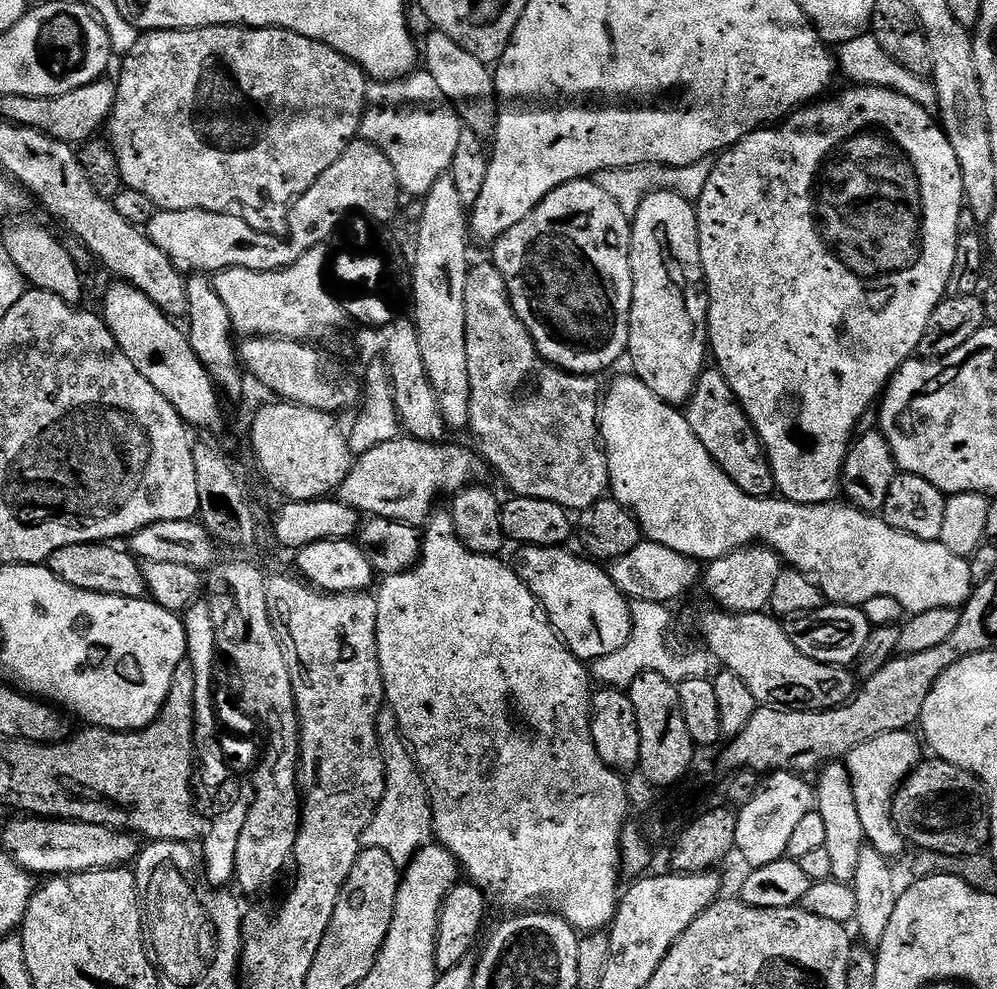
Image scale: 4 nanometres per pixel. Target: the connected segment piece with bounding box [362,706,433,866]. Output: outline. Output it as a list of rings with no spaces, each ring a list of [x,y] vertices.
[[[387,706],[380,709],[380,717],[376,719],[376,734],[384,757],[384,796],[377,803],[362,840],[367,847],[386,850],[397,866],[406,866],[417,849],[429,843],[433,835],[432,802],[428,799],[428,788],[424,785],[420,769],[400,733],[400,724]]]

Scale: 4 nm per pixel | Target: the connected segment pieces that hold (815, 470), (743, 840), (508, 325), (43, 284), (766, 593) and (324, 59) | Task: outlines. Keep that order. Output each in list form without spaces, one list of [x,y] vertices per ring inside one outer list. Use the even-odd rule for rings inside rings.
[[[870,32],[860,35],[858,38],[851,39],[850,42],[839,45],[838,48],[838,68],[842,76],[850,78],[858,84],[866,86],[876,86],[878,88],[848,88],[841,96],[836,96],[833,100],[829,98],[821,99],[819,102],[813,102],[795,112],[791,116],[779,121],[775,126],[765,126],[756,132],[752,132],[746,142],[741,142],[734,147],[727,149],[716,160],[714,170],[710,174],[710,182],[706,182],[706,190],[702,190],[700,199],[695,201],[697,216],[698,234],[700,235],[700,257],[704,267],[704,282],[708,289],[708,342],[711,355],[716,356],[715,363],[723,372],[726,382],[730,382],[730,390],[734,390],[736,400],[744,407],[744,412],[750,418],[750,422],[756,431],[756,437],[760,439],[764,446],[764,452],[768,455],[768,461],[774,474],[776,483],[775,491],[785,500],[793,500],[796,504],[823,504],[828,492],[828,424],[847,424],[853,426],[866,413],[868,407],[875,405],[881,399],[882,393],[888,387],[889,380],[906,361],[913,359],[917,355],[922,334],[926,330],[926,322],[930,322],[930,314],[945,299],[947,283],[950,282],[951,271],[954,269],[955,250],[959,242],[960,229],[960,211],[963,213],[966,208],[964,199],[964,187],[962,186],[962,166],[958,166],[958,154],[954,154],[954,146],[950,146],[948,135],[944,133],[943,127],[938,123],[937,117],[932,116],[927,110],[932,112],[939,109],[937,102],[937,90],[935,83],[927,77],[914,74],[906,70],[904,66],[890,58],[886,50],[882,49],[881,43],[876,36]]]
[[[793,772],[767,773],[750,798],[738,812],[738,834],[735,851],[752,868],[769,865],[787,855],[794,829],[815,805],[815,791],[801,775]]]
[[[485,262],[485,264],[473,263],[468,269],[468,277],[466,278],[466,366],[468,367],[468,374],[470,376],[470,424],[469,427],[471,431],[474,432],[474,436],[477,439],[476,445],[477,451],[480,453],[481,459],[495,472],[503,478],[505,484],[511,489],[510,492],[515,496],[522,497],[534,497],[534,498],[546,498],[550,502],[558,502],[558,506],[571,510],[573,513],[579,514],[584,511],[584,509],[594,506],[594,502],[605,499],[606,493],[609,491],[610,485],[608,482],[608,455],[604,452],[604,445],[600,439],[600,402],[602,399],[602,384],[600,388],[599,379],[596,376],[578,376],[575,372],[563,372],[560,368],[556,368],[550,362],[546,362],[540,357],[539,350],[536,349],[536,343],[530,338],[530,334],[526,330],[526,326],[518,318],[518,314],[514,314],[514,306],[510,302],[508,297],[508,287],[506,282],[502,278],[502,274],[497,270],[495,264],[491,262]],[[484,434],[488,434],[488,440],[492,443],[492,446],[496,450],[508,450],[508,457],[505,458],[504,462],[508,465],[508,468],[504,464],[500,464],[500,460],[495,456],[494,453],[488,449],[488,440],[484,437]],[[516,480],[524,480],[524,488]]]
[[[24,222],[9,223],[9,228],[2,235],[2,241],[24,278],[30,282],[32,288],[41,288],[50,294],[58,294],[62,302],[73,306],[83,305],[84,280],[80,277],[80,268],[76,265],[75,258],[68,253],[67,246],[40,224],[20,223]]]
[[[745,546],[727,552],[720,560],[711,561],[702,576],[702,584],[712,595],[712,604],[726,612],[763,612],[768,608],[770,594],[778,583],[782,561],[777,552],[763,546]]]
[[[223,24],[209,28],[171,28],[161,32],[152,30],[139,37],[137,45],[123,57],[122,62],[124,65],[120,68],[120,80],[115,81],[116,101],[114,110],[108,115],[106,139],[118,158],[123,187],[146,194],[152,204],[160,200],[157,209],[164,204],[172,204],[172,211],[201,208],[218,214],[236,215],[251,225],[264,226],[275,212],[283,213],[302,194],[306,194],[306,190],[310,190],[310,186],[314,186],[314,182],[318,182],[318,178],[330,170],[334,162],[338,162],[340,155],[360,135],[360,123],[367,106],[369,77],[353,60],[338,54],[330,46],[285,28],[246,28]]]

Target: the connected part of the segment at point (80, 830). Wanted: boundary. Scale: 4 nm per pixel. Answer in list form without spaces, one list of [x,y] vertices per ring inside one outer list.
[[[20,816],[20,819],[8,823],[2,832],[3,849],[15,858],[20,867],[36,876],[71,875],[73,872],[90,872],[104,868],[114,868],[133,863],[139,855],[139,839],[130,832],[115,828],[106,828],[101,824],[82,823],[80,821]]]

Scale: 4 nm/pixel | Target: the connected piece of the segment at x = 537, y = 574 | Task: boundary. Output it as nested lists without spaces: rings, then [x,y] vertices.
[[[529,544],[517,551],[520,553],[517,554],[516,560],[514,559],[514,567],[524,585],[530,590],[530,594],[534,594],[536,601],[544,607],[544,612],[548,615],[553,630],[564,644],[578,659],[591,662],[606,654],[614,654],[614,650],[622,650],[622,646],[626,646],[632,633],[632,605],[629,597],[621,592],[619,586],[599,563],[583,555],[575,556],[574,553],[567,552],[568,550],[564,546],[547,548]]]

